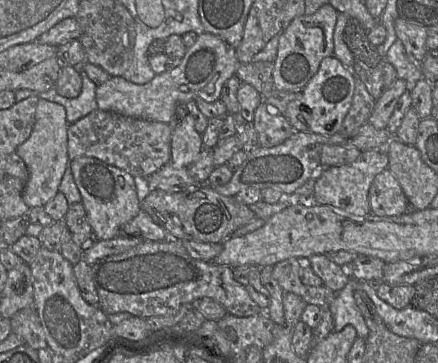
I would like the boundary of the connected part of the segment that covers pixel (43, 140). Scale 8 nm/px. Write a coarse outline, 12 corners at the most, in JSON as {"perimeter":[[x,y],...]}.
{"perimeter":[[39,98],[16,151],[28,170],[22,198],[44,207],[70,162],[65,107]]}

